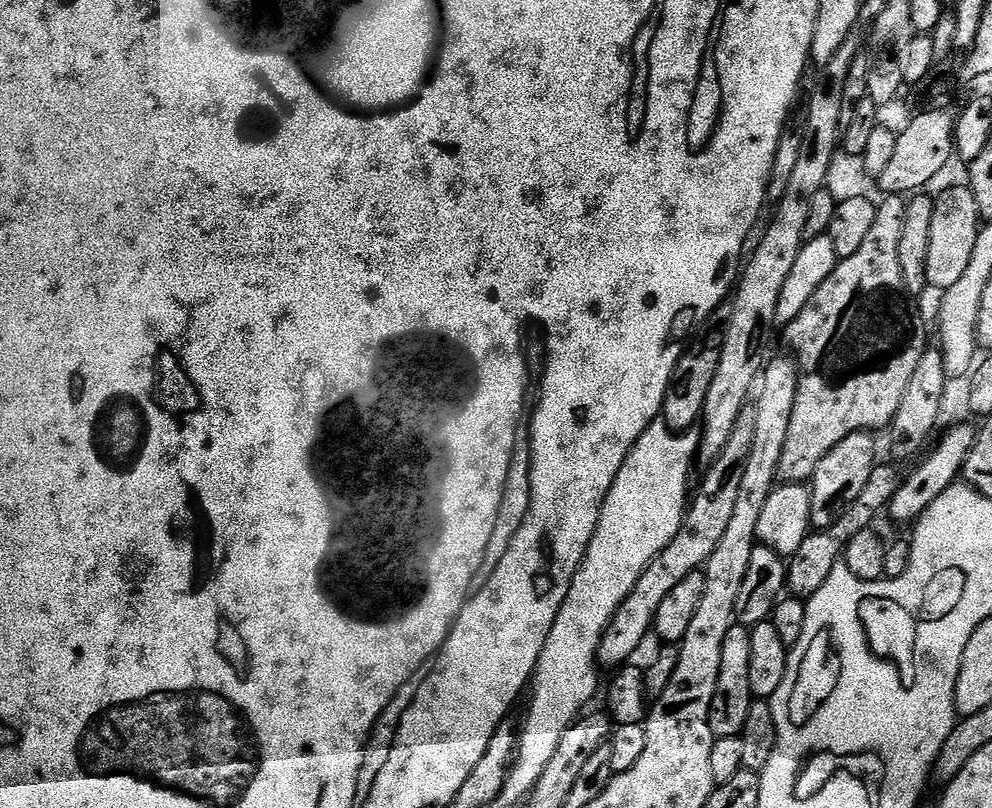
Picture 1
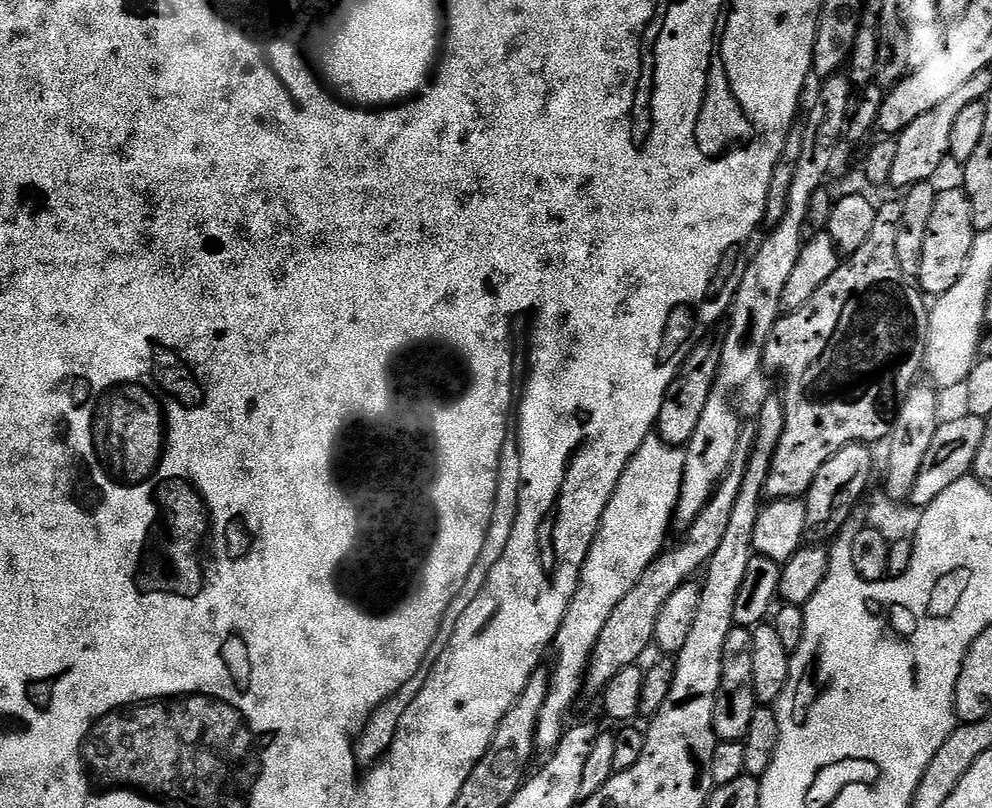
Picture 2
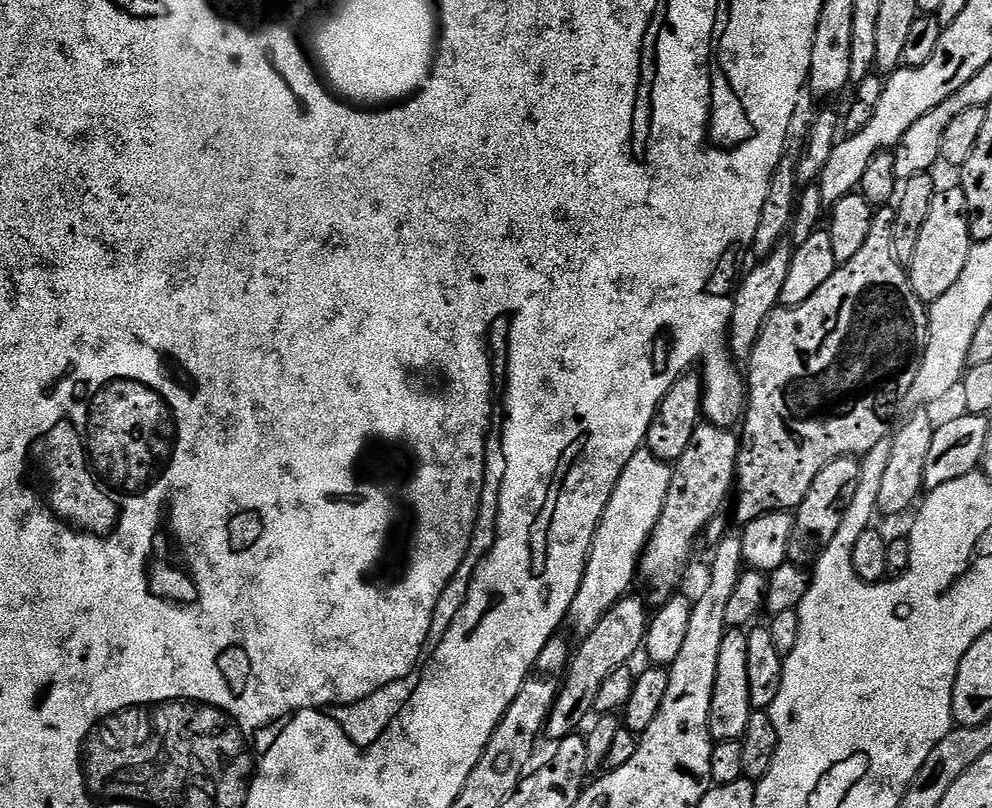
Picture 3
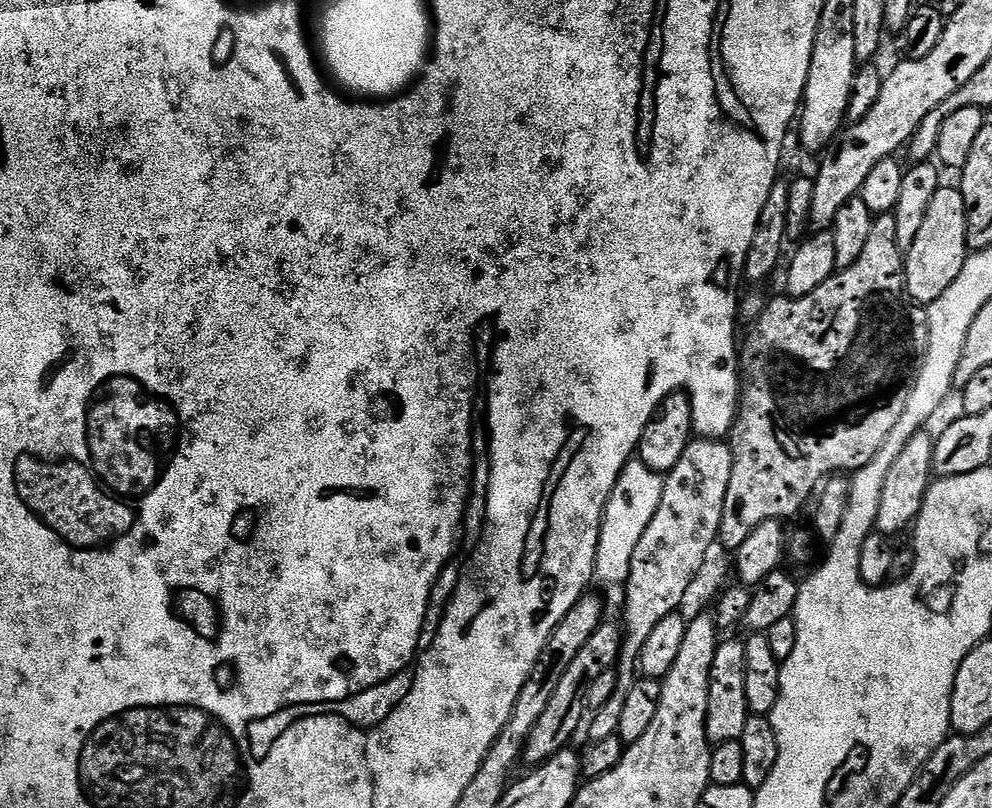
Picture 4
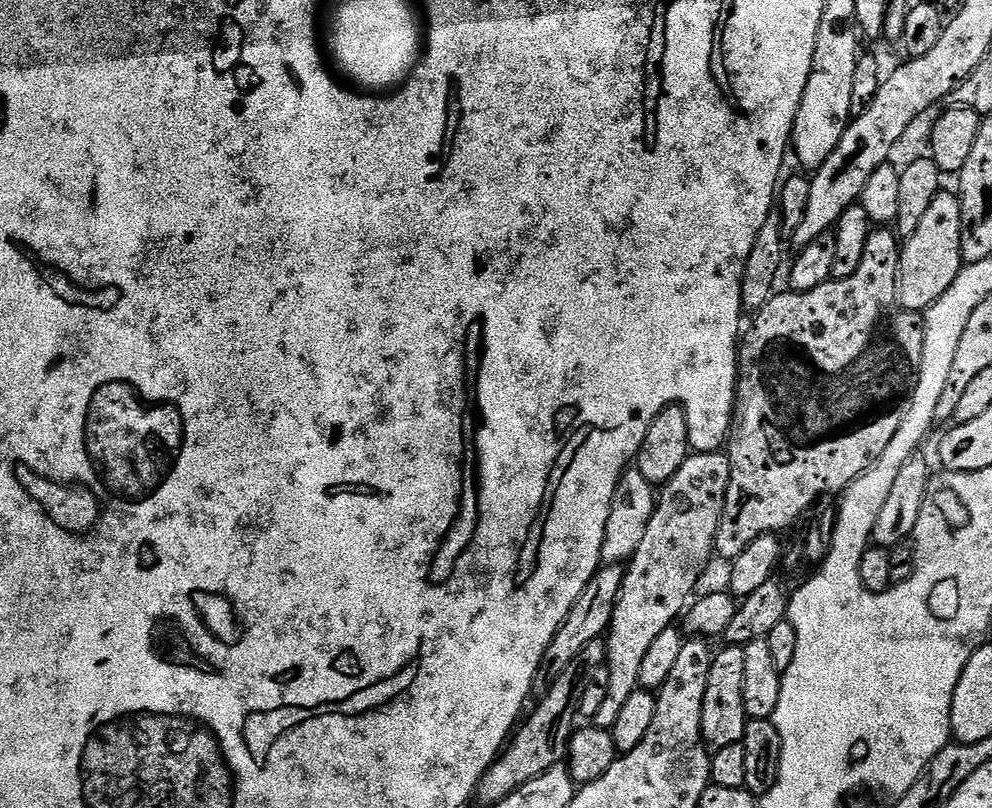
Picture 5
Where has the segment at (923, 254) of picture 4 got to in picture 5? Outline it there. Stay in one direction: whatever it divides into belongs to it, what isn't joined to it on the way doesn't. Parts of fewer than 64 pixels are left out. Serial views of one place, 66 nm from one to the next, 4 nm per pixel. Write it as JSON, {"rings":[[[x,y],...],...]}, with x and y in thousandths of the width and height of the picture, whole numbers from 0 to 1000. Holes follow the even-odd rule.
{"rings":[[[949,235],[938,250],[925,285],[917,290],[907,309],[907,328],[903,340],[903,370],[907,380],[918,386],[932,387],[954,359],[958,359],[958,349],[966,344],[970,323],[968,321],[968,301],[970,300],[970,260],[968,245],[963,236]]]}

